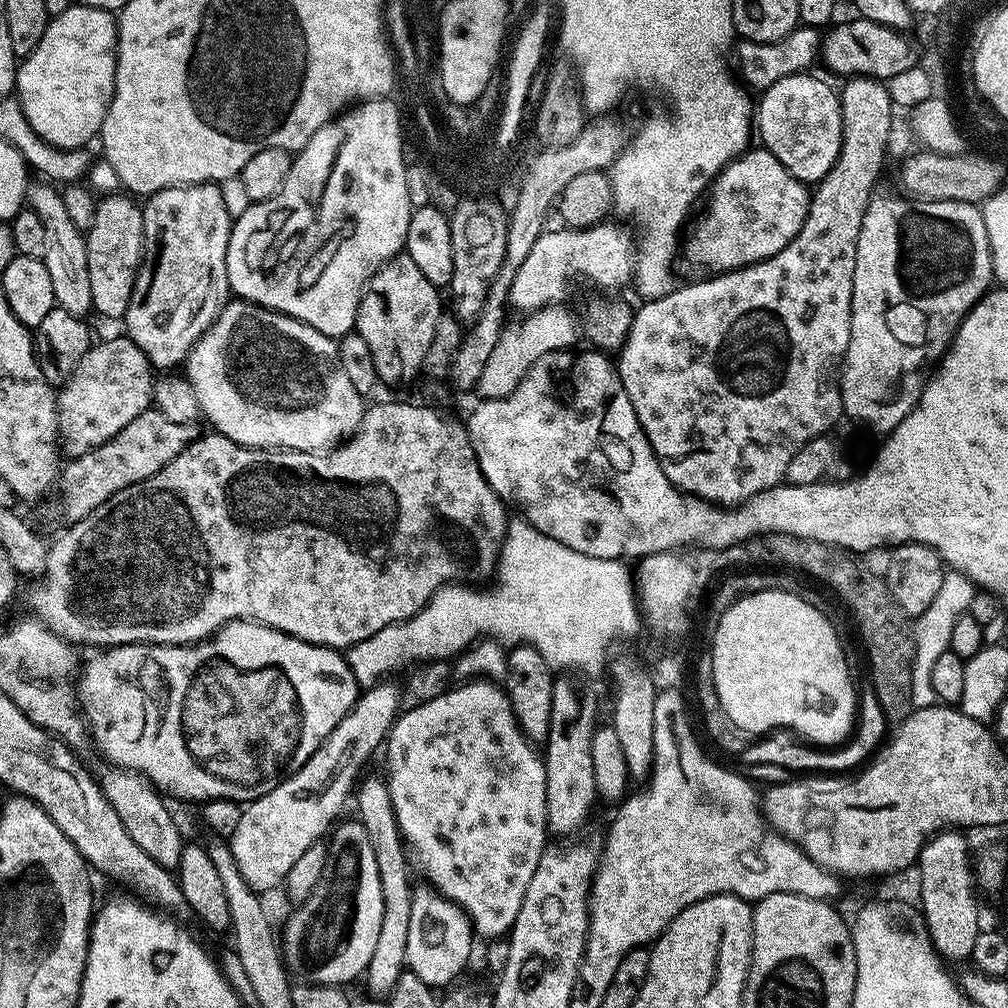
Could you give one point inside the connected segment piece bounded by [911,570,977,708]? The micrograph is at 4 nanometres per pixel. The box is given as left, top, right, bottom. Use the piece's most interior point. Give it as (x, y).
(933, 629)

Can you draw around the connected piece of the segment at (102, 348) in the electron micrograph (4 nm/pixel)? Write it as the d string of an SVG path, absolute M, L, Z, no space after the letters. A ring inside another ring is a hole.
M119 335L101 344L93 343L59 389L56 426L63 451L69 457L81 456L110 442L119 432L126 430L138 414L149 411L152 404L154 376L148 371L153 371L154 365L133 340L127 335Z

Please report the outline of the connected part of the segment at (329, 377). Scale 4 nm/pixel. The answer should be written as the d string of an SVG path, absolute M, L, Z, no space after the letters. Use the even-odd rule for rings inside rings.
M232 298L225 303L223 310L216 315L216 320L204 331L200 341L192 348L186 361L187 368L186 378L190 382L190 386L194 386L194 394L198 398L198 406L203 419L208 419L216 427L213 429L219 435L230 438L235 444L241 444L247 448L266 448L269 450L290 448L293 452L323 452L355 436L356 431L360 428L360 423L364 421L365 397L356 389L354 382L350 382L349 375L342 368L337 341L331 336L314 330L310 325L303 324L300 320L283 316L281 312L271 312L269 308L261 308L260 305L252 304L249 300Z

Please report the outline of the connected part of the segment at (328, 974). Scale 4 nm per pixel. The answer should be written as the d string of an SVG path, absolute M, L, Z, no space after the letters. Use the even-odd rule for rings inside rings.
M357 830L352 836L352 844L346 845L332 861L330 860L321 867L320 877L310 895L297 903L300 905L289 914L288 921L284 924L282 960L289 973L297 972L298 975L304 976L300 978L305 981L348 986L355 976L360 978L365 975L365 968L374 953L383 920L384 889L381 886L372 843L363 831Z

